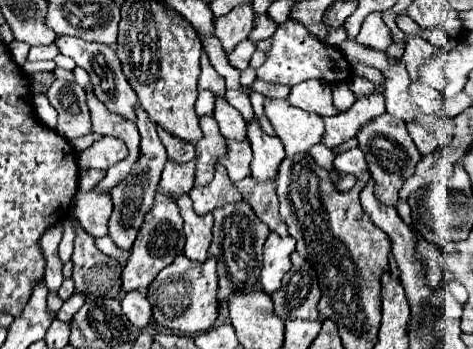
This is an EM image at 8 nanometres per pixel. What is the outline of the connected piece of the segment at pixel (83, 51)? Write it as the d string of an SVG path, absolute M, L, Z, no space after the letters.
M58 37L56 39L56 45L60 49L62 55L66 57L72 57L76 61L76 65L80 65L82 69L88 71L90 79L92 79L92 85L94 85L94 95L116 115L120 115L122 119L126 121L136 121L136 105L138 105L138 97L136 93L130 89L124 73L122 73L122 67L120 67L120 61L114 53L112 47L108 45L102 45L102 43L88 43L88 41L82 41L82 39L74 39L74 37Z

